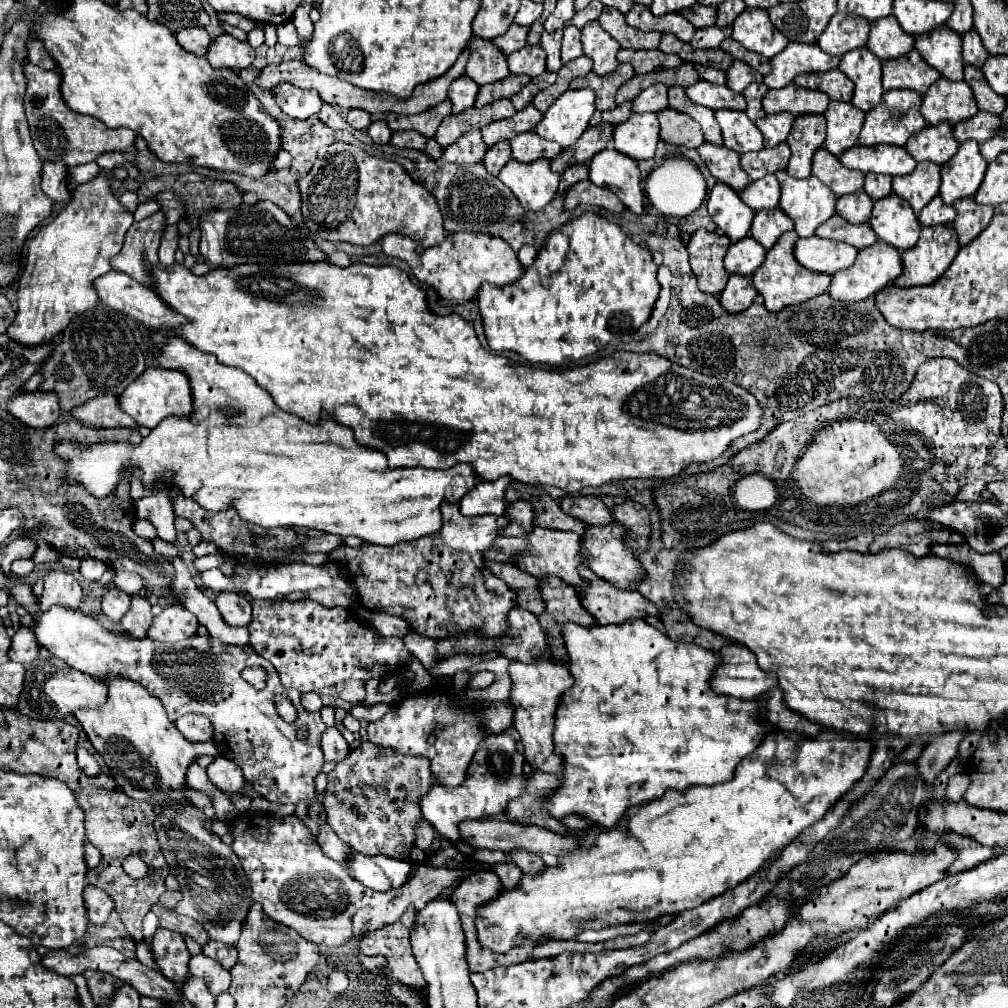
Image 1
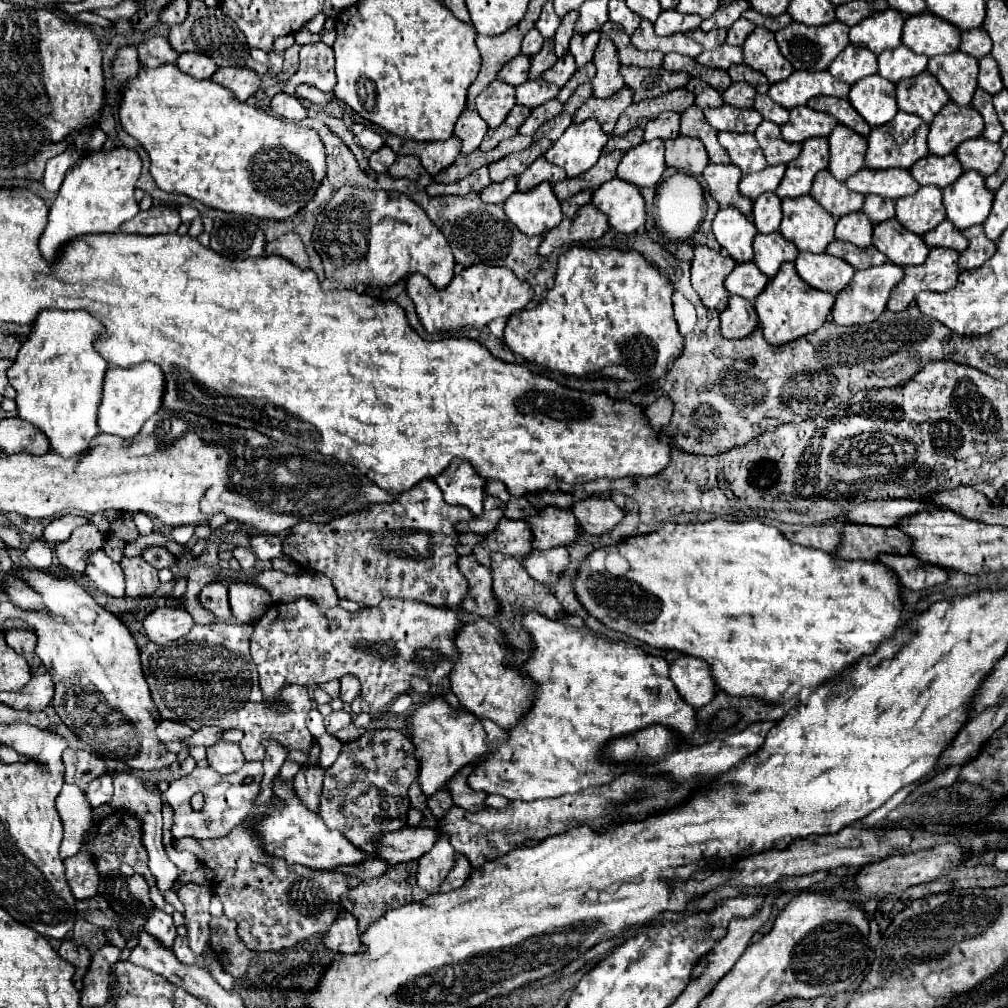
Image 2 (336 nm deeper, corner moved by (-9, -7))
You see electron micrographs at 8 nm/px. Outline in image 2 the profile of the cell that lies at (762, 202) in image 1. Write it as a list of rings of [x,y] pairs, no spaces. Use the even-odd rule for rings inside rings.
[[[776,193],[770,195],[760,195],[754,201],[754,209],[752,209],[752,221],[758,229],[758,233],[774,233],[780,227],[780,219],[782,219],[782,207],[780,207],[780,199]]]

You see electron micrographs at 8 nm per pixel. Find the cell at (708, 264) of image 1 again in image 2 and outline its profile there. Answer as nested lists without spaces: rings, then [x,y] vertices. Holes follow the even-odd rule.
[[[704,245],[694,247],[692,287],[708,309],[716,309],[718,313],[726,309],[728,291],[724,289],[724,279],[734,267],[736,263],[726,251],[712,251]]]

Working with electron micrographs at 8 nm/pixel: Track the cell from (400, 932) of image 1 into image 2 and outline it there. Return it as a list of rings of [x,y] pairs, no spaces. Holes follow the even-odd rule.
[[[408,861],[408,863],[402,863],[402,865],[388,867],[386,875],[362,881],[360,885],[356,885],[356,887],[346,891],[346,895],[342,897],[342,905],[344,905],[346,911],[350,911],[358,919],[358,929],[360,931],[366,931],[366,927],[374,919],[382,917],[388,909],[402,907],[402,905],[406,905],[410,901],[422,901],[422,899],[428,897],[428,893],[424,889],[418,889],[416,867],[418,867],[418,861]]]

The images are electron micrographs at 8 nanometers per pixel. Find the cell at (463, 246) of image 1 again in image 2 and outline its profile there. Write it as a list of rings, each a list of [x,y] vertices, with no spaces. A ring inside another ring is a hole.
[[[474,265],[466,267],[460,273],[456,273],[450,281],[450,285],[442,291],[432,287],[432,283],[422,275],[410,275],[406,279],[406,291],[408,297],[416,305],[418,319],[422,327],[432,331],[458,331],[464,327],[484,329],[492,319],[496,317],[510,317],[518,311],[522,311],[534,297],[534,291],[528,283],[522,283],[514,273],[506,267],[484,267]]]

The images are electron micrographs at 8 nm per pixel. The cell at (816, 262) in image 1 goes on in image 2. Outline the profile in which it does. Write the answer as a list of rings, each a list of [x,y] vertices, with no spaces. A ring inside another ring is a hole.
[[[800,253],[796,259],[796,271],[798,275],[814,289],[828,291],[828,293],[840,293],[852,279],[854,269],[838,257],[826,255],[826,253]]]

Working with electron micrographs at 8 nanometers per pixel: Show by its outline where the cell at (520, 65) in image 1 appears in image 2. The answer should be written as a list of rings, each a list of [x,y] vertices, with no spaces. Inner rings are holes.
[[[542,77],[534,81],[526,81],[522,83],[522,87],[516,87],[516,103],[528,109],[536,109],[542,103],[554,99],[558,91],[560,91],[558,87],[554,87],[552,83],[546,83]]]

